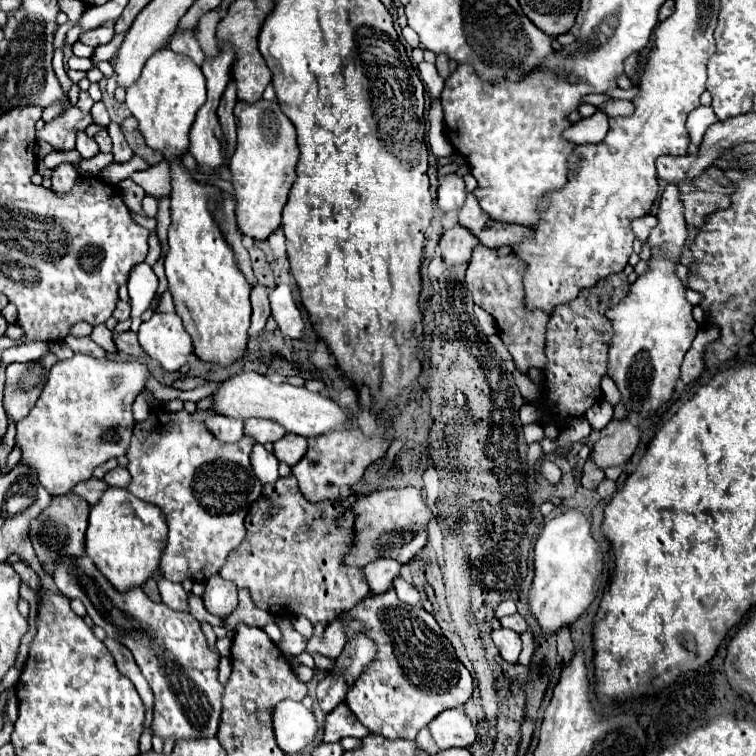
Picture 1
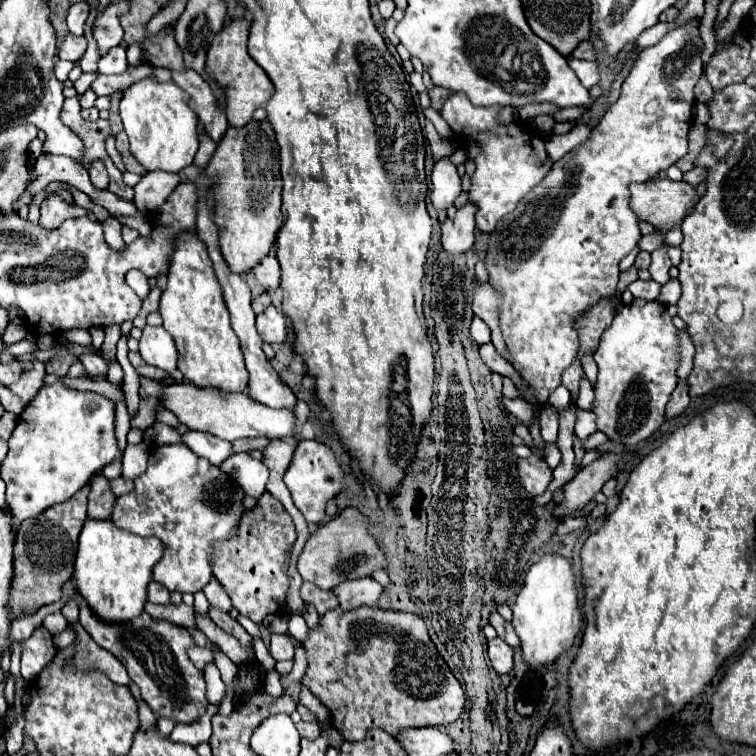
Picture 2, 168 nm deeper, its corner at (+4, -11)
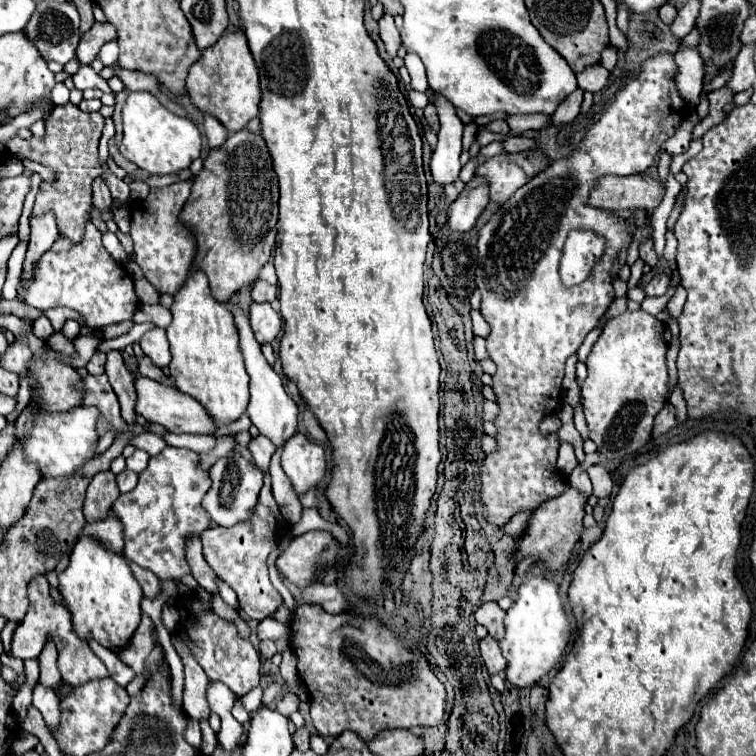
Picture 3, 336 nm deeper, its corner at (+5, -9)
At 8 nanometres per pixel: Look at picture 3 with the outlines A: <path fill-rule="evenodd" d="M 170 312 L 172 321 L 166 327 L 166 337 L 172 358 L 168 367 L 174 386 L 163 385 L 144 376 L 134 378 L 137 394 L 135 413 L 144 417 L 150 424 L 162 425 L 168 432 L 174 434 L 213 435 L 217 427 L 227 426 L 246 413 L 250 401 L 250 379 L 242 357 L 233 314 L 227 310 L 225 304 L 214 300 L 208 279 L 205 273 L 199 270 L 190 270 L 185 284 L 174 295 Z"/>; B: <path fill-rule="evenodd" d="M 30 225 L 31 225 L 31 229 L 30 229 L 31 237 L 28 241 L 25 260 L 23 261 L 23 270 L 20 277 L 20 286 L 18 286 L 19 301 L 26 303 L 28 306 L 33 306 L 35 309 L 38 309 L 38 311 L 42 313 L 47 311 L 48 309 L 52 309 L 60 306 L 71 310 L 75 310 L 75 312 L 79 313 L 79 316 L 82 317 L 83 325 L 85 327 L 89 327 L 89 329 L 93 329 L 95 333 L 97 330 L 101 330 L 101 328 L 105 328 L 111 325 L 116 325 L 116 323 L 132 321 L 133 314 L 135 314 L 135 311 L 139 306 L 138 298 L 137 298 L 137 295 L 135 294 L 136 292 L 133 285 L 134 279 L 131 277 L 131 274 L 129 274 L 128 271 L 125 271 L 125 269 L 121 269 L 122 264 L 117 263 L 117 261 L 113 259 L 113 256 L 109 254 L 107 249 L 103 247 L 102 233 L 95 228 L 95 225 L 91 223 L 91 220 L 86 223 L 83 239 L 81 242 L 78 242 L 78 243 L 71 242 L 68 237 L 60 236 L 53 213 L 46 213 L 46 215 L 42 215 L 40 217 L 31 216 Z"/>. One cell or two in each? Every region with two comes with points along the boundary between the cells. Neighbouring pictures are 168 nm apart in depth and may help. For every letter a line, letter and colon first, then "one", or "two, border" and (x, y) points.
A: two, border (174, 387), (192, 396), (210, 416), (216, 427)
B: two, border (60, 236), (38, 260), (33, 272), (32, 283), (25, 289), (25, 302)

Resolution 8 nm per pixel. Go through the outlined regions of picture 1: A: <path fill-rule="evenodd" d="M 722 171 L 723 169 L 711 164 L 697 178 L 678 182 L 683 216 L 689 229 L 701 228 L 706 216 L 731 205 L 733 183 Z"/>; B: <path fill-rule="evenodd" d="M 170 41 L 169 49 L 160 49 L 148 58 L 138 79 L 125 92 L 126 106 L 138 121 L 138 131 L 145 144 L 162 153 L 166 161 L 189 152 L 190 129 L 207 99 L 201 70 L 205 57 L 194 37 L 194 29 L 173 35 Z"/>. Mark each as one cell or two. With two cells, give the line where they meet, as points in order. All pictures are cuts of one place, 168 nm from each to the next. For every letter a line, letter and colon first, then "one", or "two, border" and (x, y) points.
A: one
B: two, border (169, 49), (183, 54), (196, 66), (200, 67)

